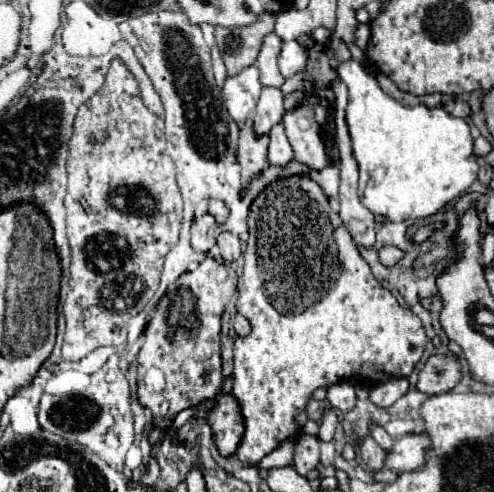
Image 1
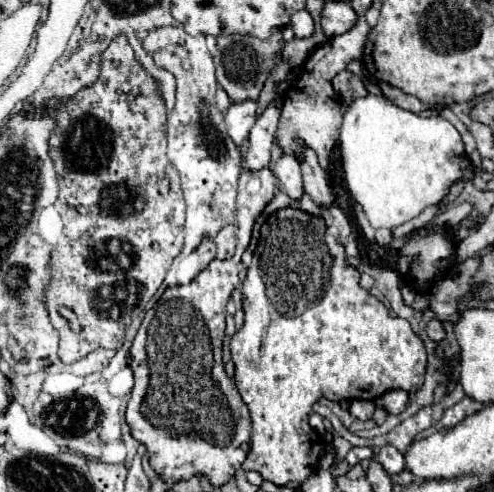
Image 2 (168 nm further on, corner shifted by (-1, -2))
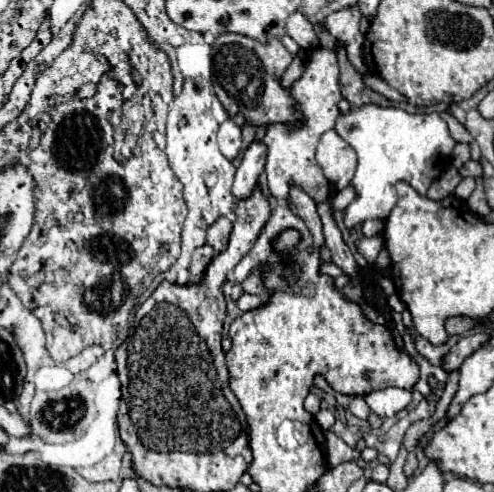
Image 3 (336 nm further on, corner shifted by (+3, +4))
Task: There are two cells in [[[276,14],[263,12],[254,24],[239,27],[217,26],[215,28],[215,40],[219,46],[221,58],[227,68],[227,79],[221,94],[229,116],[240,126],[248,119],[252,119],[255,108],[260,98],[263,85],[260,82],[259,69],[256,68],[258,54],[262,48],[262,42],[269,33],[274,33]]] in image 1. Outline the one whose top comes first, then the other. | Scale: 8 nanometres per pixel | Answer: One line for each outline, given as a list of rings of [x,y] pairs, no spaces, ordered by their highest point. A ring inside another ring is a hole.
[[[263,12],[254,24],[215,28],[215,40],[228,77],[240,74],[245,67],[256,65],[262,42],[269,33],[274,33],[275,24],[276,14]]]
[[[256,65],[245,67],[240,74],[227,77],[221,94],[229,116],[240,126],[252,119],[263,85]]]

